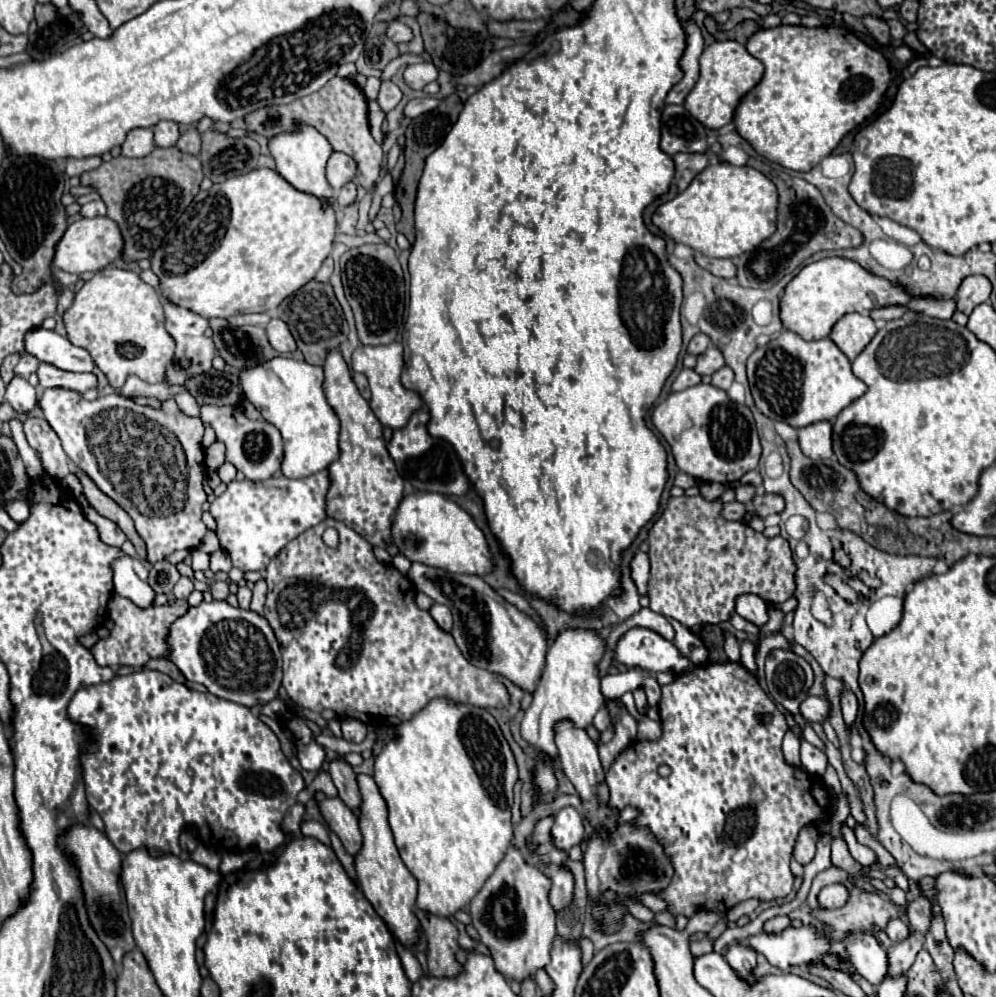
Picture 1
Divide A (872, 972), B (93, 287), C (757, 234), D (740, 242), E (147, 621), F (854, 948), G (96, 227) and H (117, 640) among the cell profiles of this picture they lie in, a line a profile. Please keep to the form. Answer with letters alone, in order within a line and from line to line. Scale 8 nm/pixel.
A F
B
C D
E H
G

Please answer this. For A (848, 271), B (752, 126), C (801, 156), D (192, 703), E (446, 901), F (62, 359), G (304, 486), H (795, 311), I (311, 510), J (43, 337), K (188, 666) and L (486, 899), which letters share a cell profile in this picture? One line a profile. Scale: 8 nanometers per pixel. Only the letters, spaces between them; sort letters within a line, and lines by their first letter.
A H
B C
D
E
F J
G I
K
L

